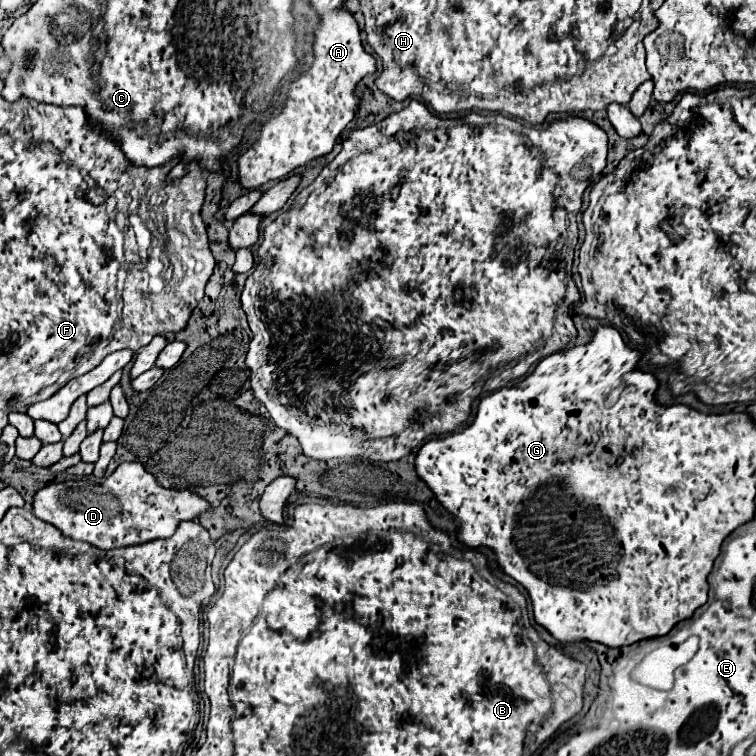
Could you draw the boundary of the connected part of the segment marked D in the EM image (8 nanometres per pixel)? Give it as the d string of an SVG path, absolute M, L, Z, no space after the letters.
M122 462L102 480L76 478L48 484L34 494L32 502L36 518L54 524L66 538L82 540L102 550L170 538L182 520L194 520L210 508L212 504L196 492L164 488L140 462Z

